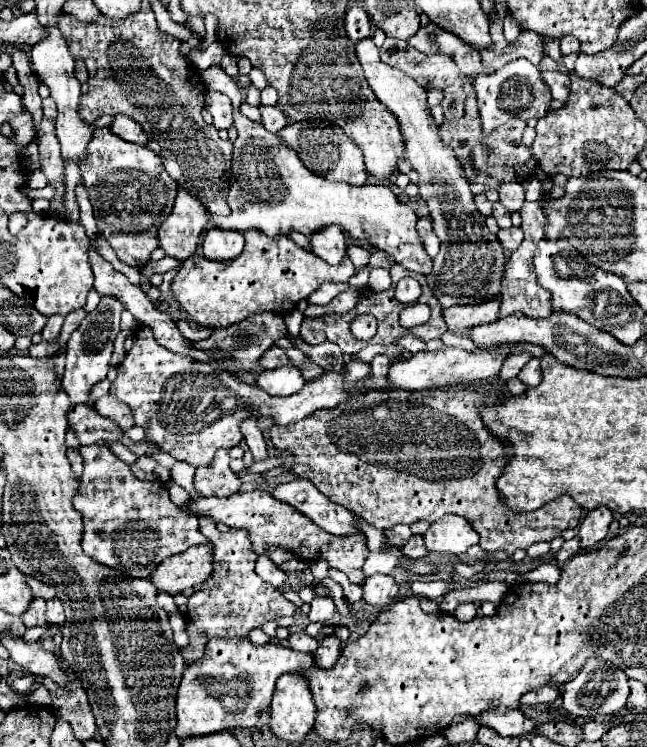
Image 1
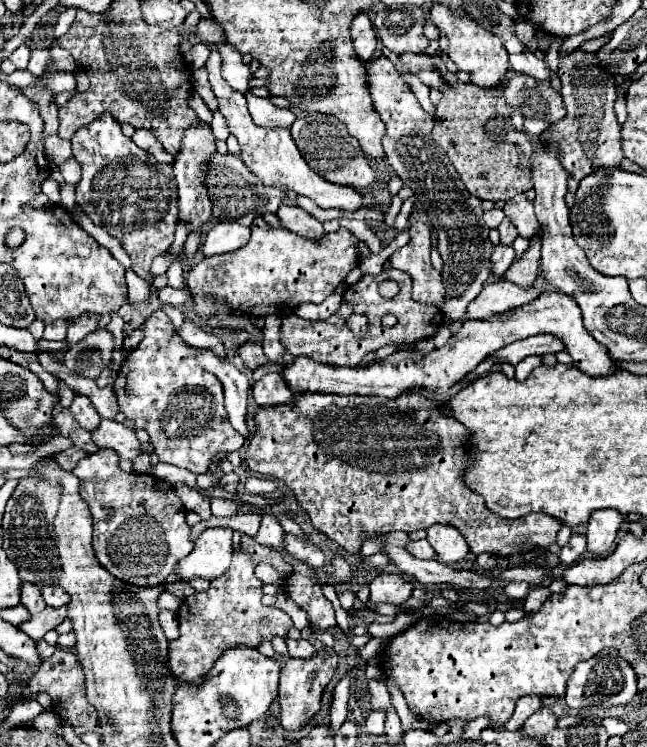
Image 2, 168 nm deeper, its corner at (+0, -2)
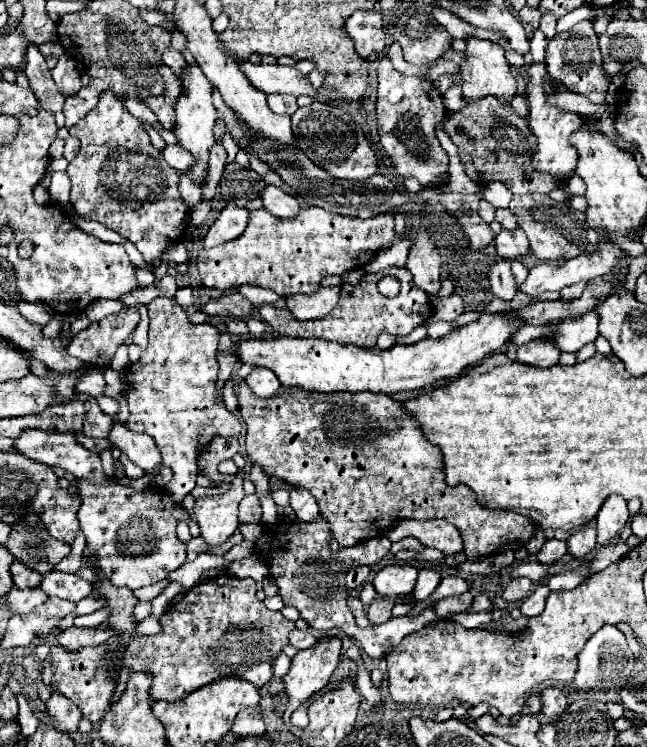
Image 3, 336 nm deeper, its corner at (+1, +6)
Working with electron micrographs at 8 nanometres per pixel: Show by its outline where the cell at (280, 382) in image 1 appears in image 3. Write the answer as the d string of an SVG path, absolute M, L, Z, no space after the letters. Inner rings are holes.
M255 367L247 377L245 377L245 383L251 387L251 391L257 395L257 397L273 397L281 383L279 379L273 375L273 371L265 369L265 367Z

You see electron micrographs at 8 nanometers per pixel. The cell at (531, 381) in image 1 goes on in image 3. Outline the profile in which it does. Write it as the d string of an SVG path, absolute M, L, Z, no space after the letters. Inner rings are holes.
M529 341L517 349L517 361L535 367L551 367L559 361L559 355L561 351L557 351L557 347L549 347L549 343L537 341Z

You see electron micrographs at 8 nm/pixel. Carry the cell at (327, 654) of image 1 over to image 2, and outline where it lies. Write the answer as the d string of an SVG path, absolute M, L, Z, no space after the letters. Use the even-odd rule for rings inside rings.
M322 649L310 659L288 659L280 671L280 721L286 731L298 731L302 729L312 715L320 711L320 699L334 677L334 671L338 669L338 655L334 649Z

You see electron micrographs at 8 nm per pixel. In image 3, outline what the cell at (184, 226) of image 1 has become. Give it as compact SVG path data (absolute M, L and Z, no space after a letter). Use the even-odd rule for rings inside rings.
M189 65L185 79L183 79L183 95L177 99L177 107L175 107L177 123L173 127L173 133L177 135L179 145L195 157L197 163L189 169L189 177L193 181L197 181L199 185L203 185L203 175L209 171L209 149L217 143L213 137L217 115L215 115L215 107L211 103L211 91L213 91L213 85L203 75L203 71L195 65Z

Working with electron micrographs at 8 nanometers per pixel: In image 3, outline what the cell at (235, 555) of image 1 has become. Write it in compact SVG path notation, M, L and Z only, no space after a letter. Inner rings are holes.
M223 573L221 581L203 581L199 585L193 585L181 603L175 603L163 617L161 617L163 631L159 635L143 635L137 639L131 639L127 645L125 665L127 671L121 675L121 689L119 695L125 689L125 681L131 671L147 671L153 675L151 685L151 697L153 699L165 699L175 701L191 691L211 683L213 679L219 679L221 675L241 675L243 679L249 679L253 685L263 687L271 675L273 675L273 661L281 653L283 645L287 645L287 637L291 629L295 629L295 623L285 619L279 611L269 611L263 601L255 597L255 581L253 579L241 579L229 573Z

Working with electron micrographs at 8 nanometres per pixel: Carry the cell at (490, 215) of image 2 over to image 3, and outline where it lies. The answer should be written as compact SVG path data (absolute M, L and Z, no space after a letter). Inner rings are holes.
M497 209L497 211L495 211L495 221L499 221L499 223L501 223L505 229L509 229L509 231L517 229L517 219L511 215L509 209Z

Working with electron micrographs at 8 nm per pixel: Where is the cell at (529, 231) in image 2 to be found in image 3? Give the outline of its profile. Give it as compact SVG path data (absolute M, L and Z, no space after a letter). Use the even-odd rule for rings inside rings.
M543 193L515 195L509 203L509 211L517 217L519 227L527 233L531 253L537 259L549 261L549 259L559 259L561 255L569 255L571 259L581 253L593 251L595 243L599 241L599 235L593 229L589 229L589 225L585 223L585 215L581 211L571 209L567 203L557 203Z

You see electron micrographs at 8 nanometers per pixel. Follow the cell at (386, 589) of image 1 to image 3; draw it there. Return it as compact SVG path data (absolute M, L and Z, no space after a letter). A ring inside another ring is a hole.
M391 565L391 567L383 567L375 579L373 579L373 587L377 591L379 597L385 599L397 599L397 597L409 597L413 593L415 587L415 579L417 579L417 567L415 565Z

